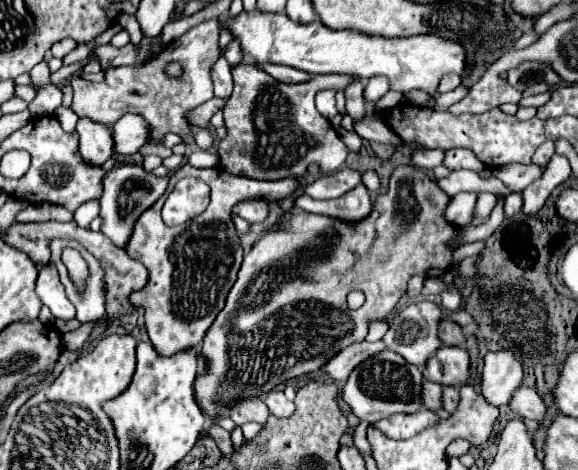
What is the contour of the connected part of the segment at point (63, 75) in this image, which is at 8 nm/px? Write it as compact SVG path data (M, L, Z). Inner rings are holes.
M81 61L81 63L75 63L75 65L67 65L67 67L63 67L63 69L59 69L57 73L53 73L51 75L51 79L53 79L53 83L55 85L59 85L59 83L65 83L75 71L79 71L79 69L83 69L83 65L85 65L87 61Z

